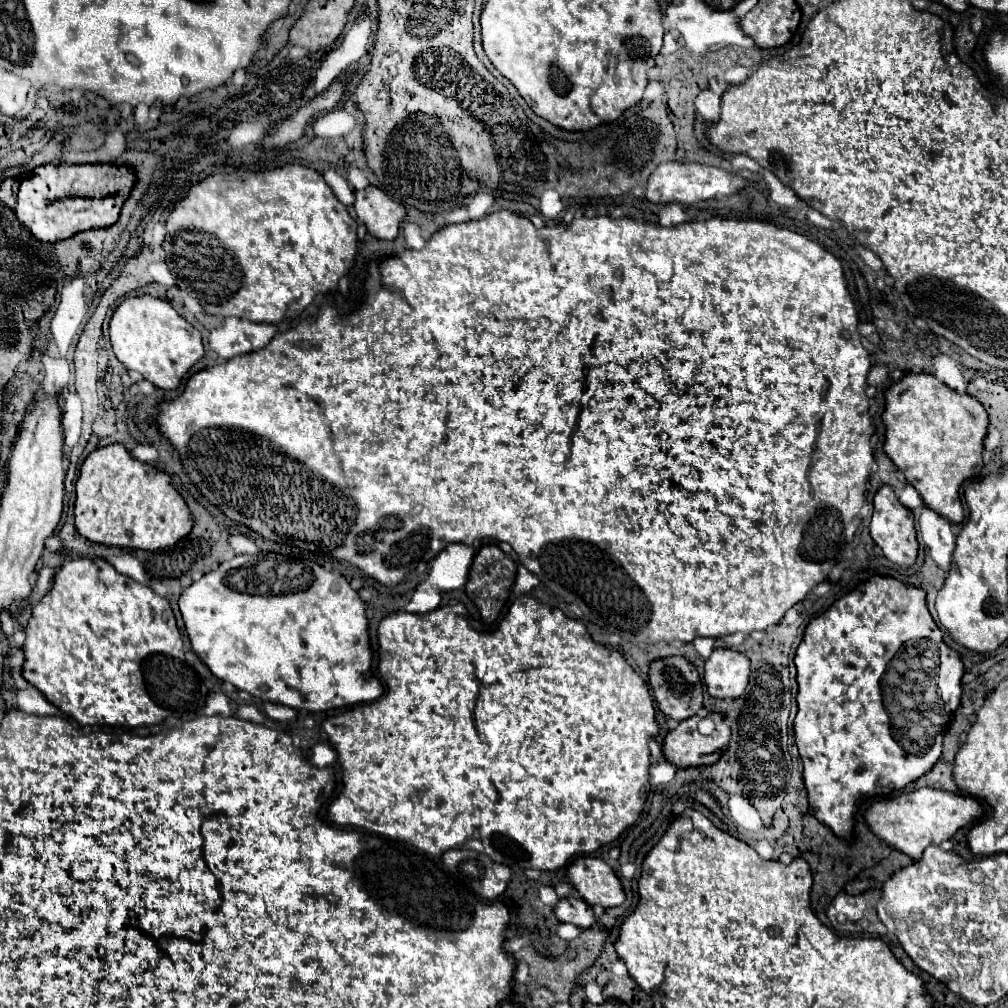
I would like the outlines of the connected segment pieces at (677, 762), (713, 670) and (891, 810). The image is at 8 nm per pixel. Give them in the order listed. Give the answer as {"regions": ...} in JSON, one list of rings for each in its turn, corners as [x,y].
{"regions":[[[[716,714],[716,730],[710,736],[702,736],[696,730],[698,722],[700,716],[686,718],[666,734],[662,752],[670,764],[678,768],[714,764],[716,756],[720,756],[720,752],[724,752],[724,748],[728,746],[730,728],[720,714]]],[[[716,648],[706,660],[704,684],[714,698],[738,698],[744,694],[750,678],[750,660],[732,650]]],[[[920,788],[910,794],[904,792],[874,802],[864,812],[864,820],[880,840],[888,842],[892,848],[908,854],[910,858],[918,860],[926,850],[926,846],[950,840],[956,830],[970,824],[974,818],[980,816],[980,812],[982,806],[970,796],[958,796],[936,788]]]]}

